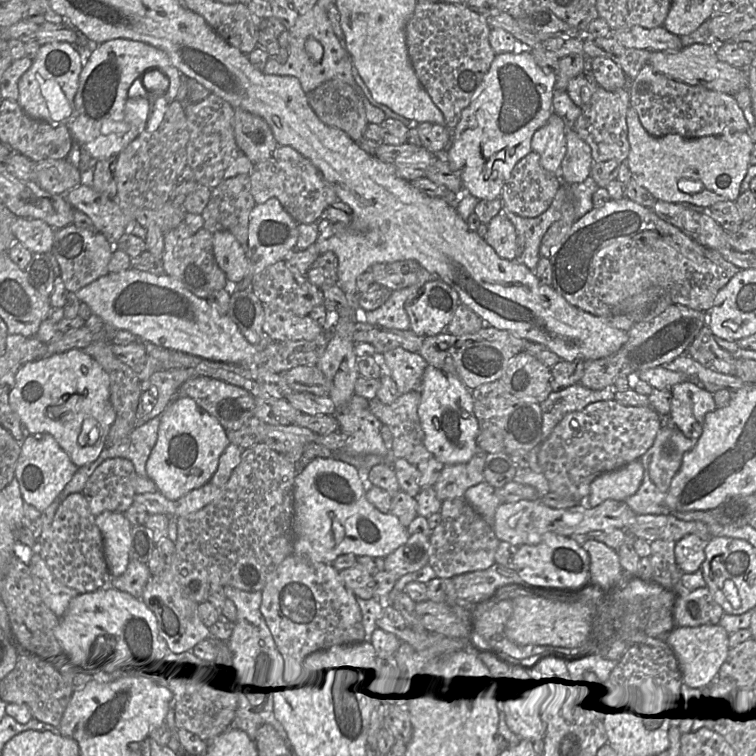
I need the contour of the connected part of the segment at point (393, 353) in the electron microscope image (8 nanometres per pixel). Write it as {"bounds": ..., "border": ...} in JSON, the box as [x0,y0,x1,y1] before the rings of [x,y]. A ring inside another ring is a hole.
{"bounds":[375,348,429,395],"border":[[[395,348],[382,354],[378,353],[378,355],[375,356],[380,358],[382,369],[387,369],[390,372],[390,375],[401,395],[409,393],[419,387],[422,374],[429,365],[419,353],[410,352],[403,348]]]}

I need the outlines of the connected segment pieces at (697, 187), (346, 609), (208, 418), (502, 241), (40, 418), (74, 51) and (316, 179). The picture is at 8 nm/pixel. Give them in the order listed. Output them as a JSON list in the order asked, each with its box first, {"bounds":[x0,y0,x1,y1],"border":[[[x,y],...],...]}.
[{"bounds":[625,108,755,208],"border":[[[634,108],[628,109],[626,119],[630,152],[625,162],[632,173],[632,178],[645,187],[657,201],[696,205],[704,208],[709,208],[720,201],[736,202],[742,192],[741,184],[751,165],[750,155],[755,144],[748,132],[700,138],[686,138],[674,133],[656,137],[645,130]]]},{"bounds":[260,555,365,668],"border":[[[290,555],[269,576],[261,594],[260,611],[271,631],[285,668],[298,665],[313,652],[336,645],[365,641],[365,629],[357,598],[346,588],[331,564],[313,562],[307,558]]]},{"bounds":[146,396,230,500],"border":[[[177,396],[164,413],[157,442],[146,463],[146,471],[158,491],[169,500],[177,500],[210,481],[219,458],[230,444],[226,429],[190,397]]]},{"bounds":[484,212,517,261],"border":[[[503,212],[493,217],[487,224],[484,240],[500,258],[509,261],[516,259],[516,239],[517,232]]]},{"bounds":[9,350,116,469],"border":[[[82,350],[41,357],[22,365],[15,375],[15,383],[10,387],[9,402],[19,416],[29,435],[49,434],[69,455],[77,469],[96,461],[103,449],[116,413],[110,402],[110,379],[98,362]]]},{"bounds":[17,42,84,127],"border":[[[68,42],[40,46],[30,69],[18,82],[17,103],[33,119],[47,122],[53,127],[69,126],[76,117],[75,96],[84,63],[84,54]]]},{"bounds":[249,146,338,224],"border":[[[278,146],[269,159],[256,163],[249,179],[256,204],[277,198],[298,224],[316,222],[328,207],[338,201],[333,185],[322,177],[309,159],[289,146]]]}]

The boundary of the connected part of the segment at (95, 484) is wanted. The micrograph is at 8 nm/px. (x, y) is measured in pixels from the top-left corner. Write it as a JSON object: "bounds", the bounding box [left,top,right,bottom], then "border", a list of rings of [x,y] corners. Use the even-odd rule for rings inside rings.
{"bounds":[82,458,136,516],"border":[[[126,458],[103,461],[88,478],[82,494],[91,512],[97,516],[105,511],[124,513],[134,503],[136,471]]]}

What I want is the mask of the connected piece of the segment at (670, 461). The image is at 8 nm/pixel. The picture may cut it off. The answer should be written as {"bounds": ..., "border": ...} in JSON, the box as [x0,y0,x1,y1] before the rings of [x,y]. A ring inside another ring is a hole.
{"bounds":[625,419,695,515],"border":[[[662,419],[662,426],[653,445],[639,459],[644,468],[642,483],[638,491],[625,500],[636,515],[672,513],[665,504],[665,498],[671,481],[681,466],[684,454],[693,448],[694,443],[695,441],[686,438],[673,424],[663,424]]]}

